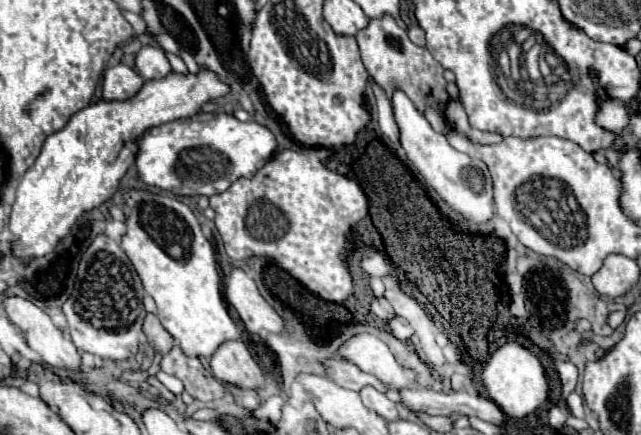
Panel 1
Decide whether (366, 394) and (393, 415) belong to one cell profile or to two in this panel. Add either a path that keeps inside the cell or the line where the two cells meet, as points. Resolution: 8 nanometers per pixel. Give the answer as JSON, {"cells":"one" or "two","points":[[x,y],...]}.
{"cells":"one","points":[[377,404]]}

